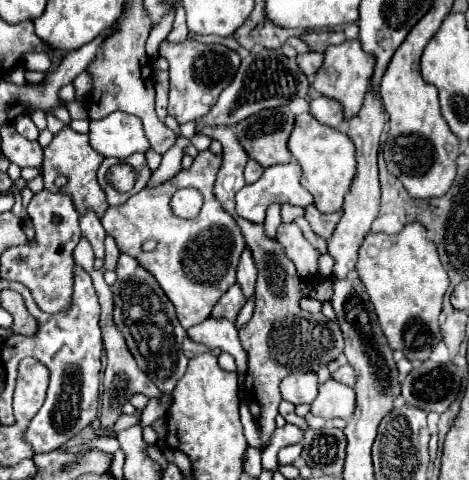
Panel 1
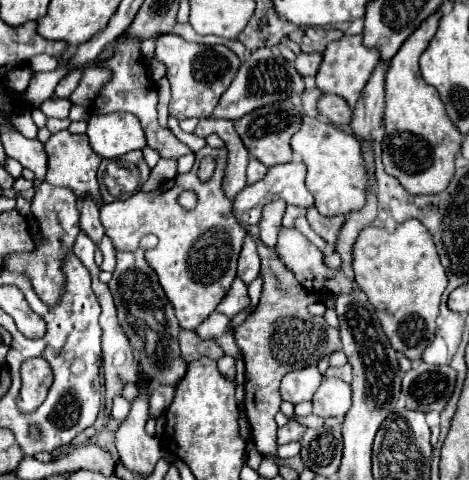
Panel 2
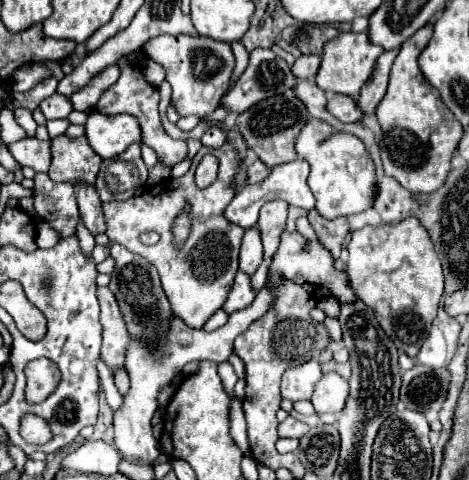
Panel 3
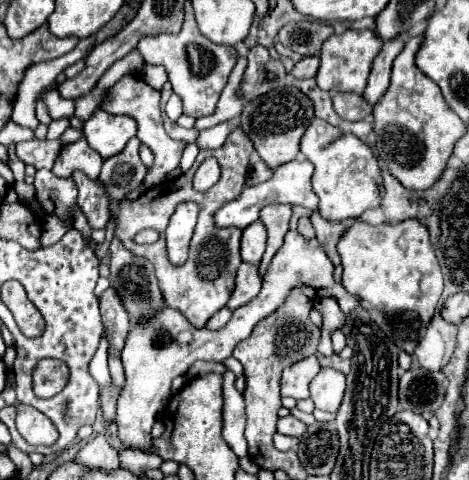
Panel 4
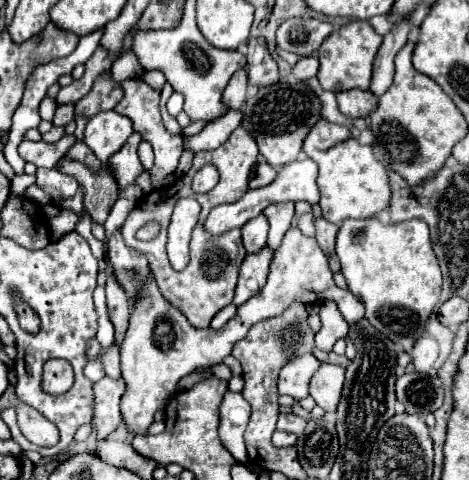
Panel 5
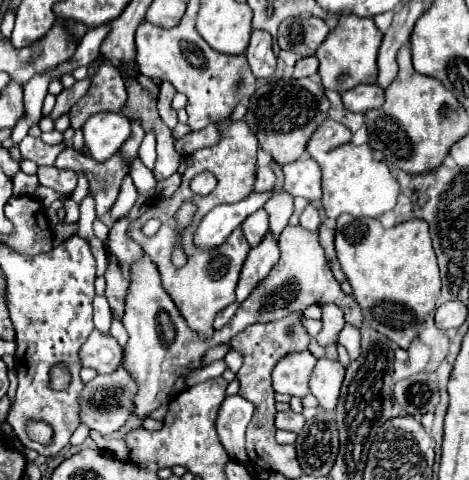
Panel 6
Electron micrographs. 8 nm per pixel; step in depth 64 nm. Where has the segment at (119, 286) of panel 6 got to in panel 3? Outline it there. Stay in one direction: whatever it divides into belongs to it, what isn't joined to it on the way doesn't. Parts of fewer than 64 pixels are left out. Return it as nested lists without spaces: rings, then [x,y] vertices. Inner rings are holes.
[[[98,286],[98,300],[100,300],[100,322],[104,326],[104,342],[102,342],[102,360],[104,364],[116,374],[124,370],[124,352],[130,342],[126,324],[122,320],[122,312],[118,302],[108,286]]]

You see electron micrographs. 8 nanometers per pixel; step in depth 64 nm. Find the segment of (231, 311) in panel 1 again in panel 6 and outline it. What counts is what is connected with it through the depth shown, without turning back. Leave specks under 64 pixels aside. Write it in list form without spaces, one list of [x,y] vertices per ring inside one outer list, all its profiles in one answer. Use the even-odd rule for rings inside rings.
[[[266,234],[266,238],[248,252],[248,258],[242,266],[240,272],[240,280],[238,280],[238,288],[236,288],[236,302],[242,304],[252,290],[262,284],[262,280],[268,276],[268,272],[272,270],[272,266],[278,262],[280,258],[280,250],[278,250],[278,242]]]

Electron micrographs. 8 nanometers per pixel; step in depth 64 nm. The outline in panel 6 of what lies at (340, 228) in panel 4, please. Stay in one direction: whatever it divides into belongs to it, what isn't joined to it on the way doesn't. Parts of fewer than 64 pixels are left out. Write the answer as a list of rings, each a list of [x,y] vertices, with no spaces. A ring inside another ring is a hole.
[[[320,224],[320,228],[318,228],[318,238],[320,238],[320,246],[322,246],[324,252],[326,252],[326,258],[328,258],[328,262],[330,262],[330,268],[332,268],[336,280],[338,280],[338,282],[346,280],[346,276],[344,276],[340,264],[338,264],[336,252],[334,252],[334,228],[328,226],[328,224]]]

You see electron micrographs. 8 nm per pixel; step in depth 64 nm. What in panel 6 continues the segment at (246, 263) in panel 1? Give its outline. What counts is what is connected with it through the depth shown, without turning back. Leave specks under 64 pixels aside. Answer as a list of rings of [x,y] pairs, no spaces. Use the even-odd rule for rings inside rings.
[[[258,210],[252,216],[248,216],[242,224],[242,232],[250,248],[254,248],[268,234],[268,214],[264,210]]]

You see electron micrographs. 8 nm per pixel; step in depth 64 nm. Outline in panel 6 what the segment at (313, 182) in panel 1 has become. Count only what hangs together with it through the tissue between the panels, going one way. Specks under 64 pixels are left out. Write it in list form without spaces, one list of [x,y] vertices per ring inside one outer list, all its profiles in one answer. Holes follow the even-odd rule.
[[[324,122],[324,128],[316,130],[312,138],[308,140],[308,154],[320,164],[322,168],[322,206],[326,212],[326,218],[336,220],[342,214],[350,214],[354,218],[370,216],[378,218],[380,214],[392,210],[396,206],[396,198],[400,192],[400,186],[396,178],[390,174],[388,166],[384,162],[374,160],[372,148],[368,144],[356,146],[352,142],[330,146],[328,134],[328,122]]]

